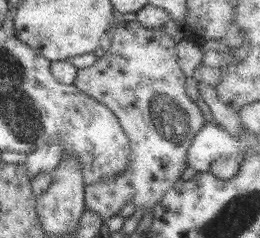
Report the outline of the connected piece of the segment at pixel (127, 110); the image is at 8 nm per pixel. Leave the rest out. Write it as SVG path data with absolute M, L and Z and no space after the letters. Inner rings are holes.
M132 16L116 25L111 32L111 46L104 53L98 53L91 66L79 69L75 85L87 96L102 102L118 119L123 134L129 139L131 153L122 173L112 178L112 182L103 179L86 185L86 210L94 210L104 222L127 203L143 206L145 212L151 212L154 204L166 193L168 188L180 178L185 170L185 157L189 144L195 134L199 133L206 122L195 103L185 93L186 75L177 62L176 46L169 36L161 32L161 28L145 29Z

